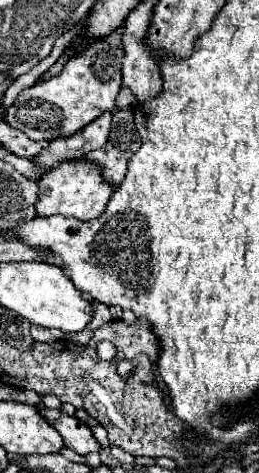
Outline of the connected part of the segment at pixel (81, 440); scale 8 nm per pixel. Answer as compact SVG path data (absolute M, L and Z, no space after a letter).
M38 405L40 413L46 417L46 421L62 435L64 445L74 449L78 455L88 455L88 453L100 453L100 443L94 439L90 427L82 423L78 417L64 415L60 409L46 409Z

